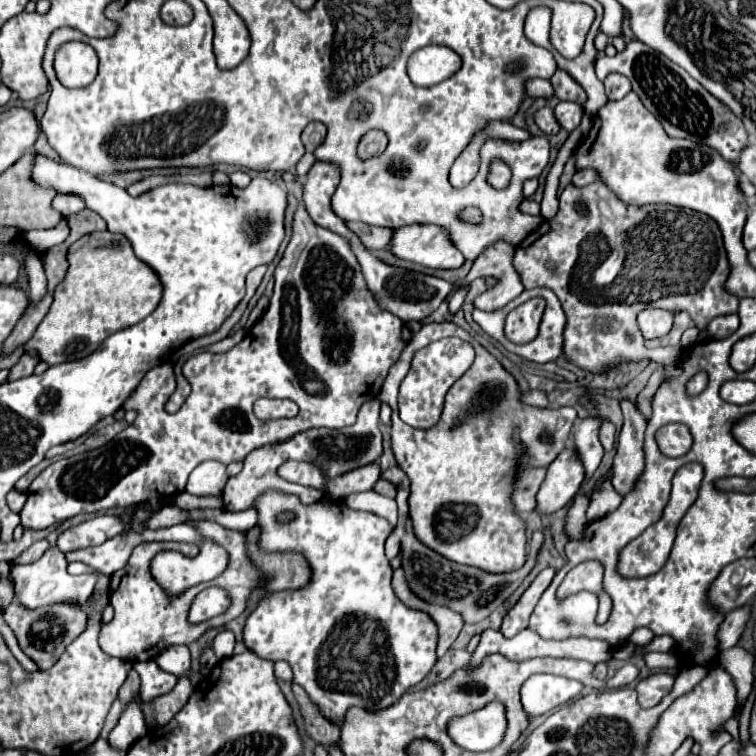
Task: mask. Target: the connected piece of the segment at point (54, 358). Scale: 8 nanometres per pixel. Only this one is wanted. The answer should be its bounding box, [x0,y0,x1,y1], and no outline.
[24,231,160,365]

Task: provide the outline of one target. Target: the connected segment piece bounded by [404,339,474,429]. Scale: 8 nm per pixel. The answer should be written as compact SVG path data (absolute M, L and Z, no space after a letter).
M440 339L430 343L428 347L420 349L410 365L410 373L404 379L404 387L406 389L414 389L418 391L418 397L404 397L406 401L414 401L414 413L406 413L406 421L414 421L416 419L416 429L430 429L432 425L438 423L442 407L444 407L444 395L446 391L452 387L452 383L456 379L460 379L460 375L464 375L464 371L472 365L474 361L474 349L470 343L462 341L462 339Z

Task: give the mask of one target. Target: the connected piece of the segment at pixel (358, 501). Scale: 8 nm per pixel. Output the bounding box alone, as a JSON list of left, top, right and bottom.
[346,491,396,527]

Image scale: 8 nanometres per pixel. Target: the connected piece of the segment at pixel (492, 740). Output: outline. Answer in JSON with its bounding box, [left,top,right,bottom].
[448,701,506,751]

